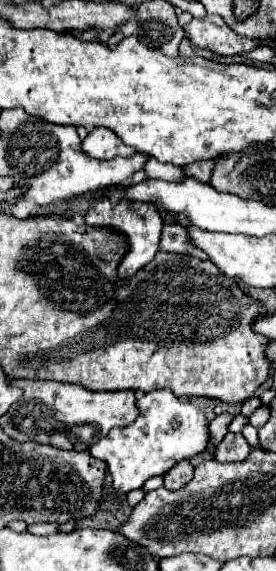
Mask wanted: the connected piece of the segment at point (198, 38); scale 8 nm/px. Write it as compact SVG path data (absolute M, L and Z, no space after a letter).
M207 16L203 20L193 18L185 26L185 34L195 46L207 48L221 56L233 56L233 54L243 56L259 46L259 40L245 38L235 30L231 30L221 16Z

